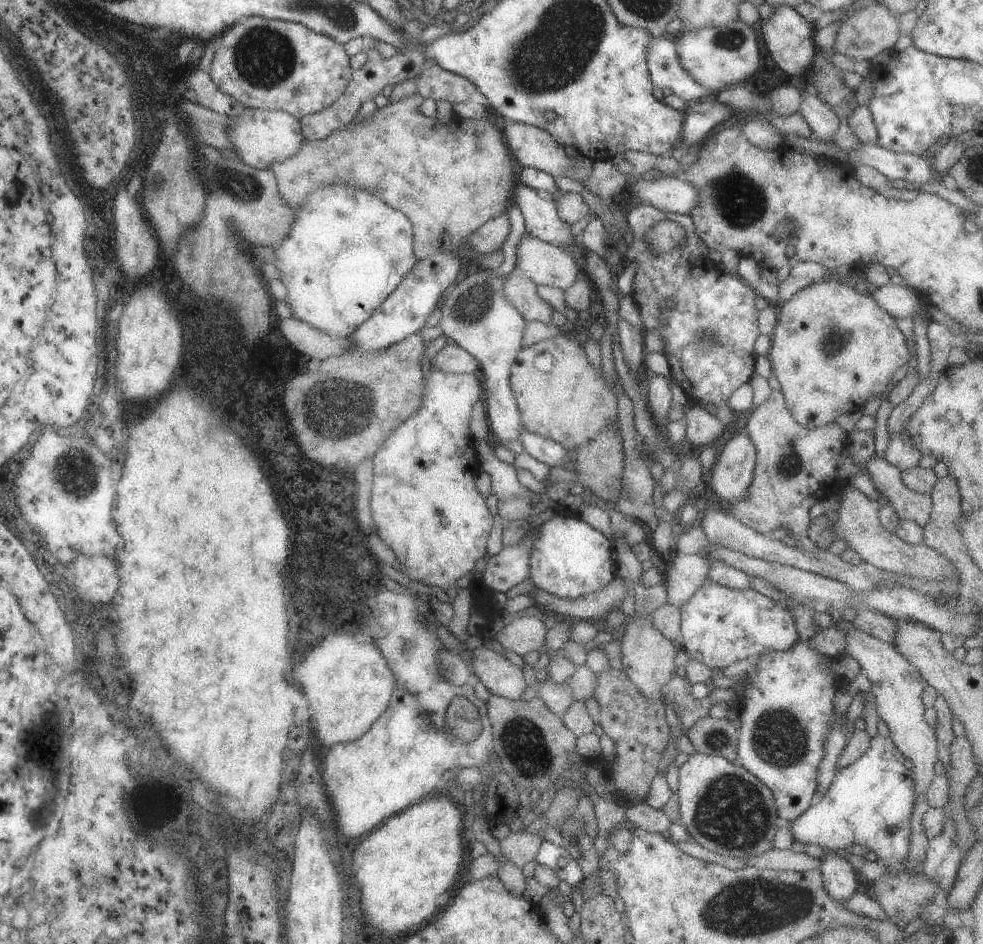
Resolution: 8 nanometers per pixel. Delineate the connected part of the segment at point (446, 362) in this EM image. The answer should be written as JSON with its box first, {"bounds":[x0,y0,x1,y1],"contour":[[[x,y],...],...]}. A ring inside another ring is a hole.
{"bounds":[431,342,480,374],"contour":[[[449,342],[431,358],[431,364],[445,373],[480,374],[479,362],[456,343]]]}

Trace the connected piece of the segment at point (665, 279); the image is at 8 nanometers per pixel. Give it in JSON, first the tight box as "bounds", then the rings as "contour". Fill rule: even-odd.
{"bounds":[619,203,761,426],"contour":[[[639,203],[629,212],[627,223],[629,230],[632,231],[632,244],[628,247],[619,270],[621,271],[627,268],[630,263],[636,262],[631,296],[640,311],[643,329],[645,328],[646,332],[658,329],[659,325],[663,324],[663,312],[659,311],[659,305],[662,305],[663,301],[673,299],[673,305],[665,316],[665,325],[662,328],[663,347],[661,350],[669,362],[669,374],[666,378],[668,386],[671,388],[671,386],[676,385],[681,388],[691,401],[691,405],[709,411],[711,415],[720,418],[725,426],[728,426],[732,421],[739,421],[742,416],[732,418],[732,411],[712,411],[724,406],[732,392],[740,388],[742,384],[749,382],[755,374],[754,363],[757,355],[753,346],[756,338],[761,334],[757,325],[757,318],[760,314],[760,311],[756,308],[757,292],[740,276],[726,274],[720,265],[710,261],[711,250],[695,233],[695,224],[690,215],[664,212],[653,206]],[[661,220],[674,221],[682,225],[682,228],[687,232],[687,243],[671,253],[656,255],[649,250],[649,245],[645,243],[643,233]]]}

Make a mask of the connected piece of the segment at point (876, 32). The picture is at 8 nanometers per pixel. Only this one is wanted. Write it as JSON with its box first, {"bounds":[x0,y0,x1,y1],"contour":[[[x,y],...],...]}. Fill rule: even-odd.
{"bounds":[832,2,900,61],"contour":[[[872,2],[868,6],[854,11],[851,15],[846,15],[837,26],[837,33],[832,45],[834,53],[871,61],[881,52],[890,50],[900,38],[899,27],[897,26],[896,14],[892,13],[885,5]],[[856,42],[863,42],[862,46],[856,45]]]}

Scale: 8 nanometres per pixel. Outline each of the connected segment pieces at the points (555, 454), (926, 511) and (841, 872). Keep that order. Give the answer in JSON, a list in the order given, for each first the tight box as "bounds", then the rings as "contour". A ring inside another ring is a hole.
[{"bounds":[519,429,569,467],"contour":[[[524,429],[520,431],[519,441],[523,444],[525,452],[550,467],[569,465],[568,450],[556,444],[555,440]]]},{"bounds":[865,455,933,527],"contour":[[[874,455],[865,467],[875,487],[888,498],[900,520],[914,521],[921,527],[928,522],[933,505],[930,493],[908,488],[902,482],[902,470],[892,466],[885,458]]]},{"bounds":[818,850,861,903],"contour":[[[828,850],[818,860],[820,860],[819,868],[824,888],[831,899],[837,903],[838,900],[850,898],[861,888],[861,881],[856,875],[856,869],[845,858]]]}]

